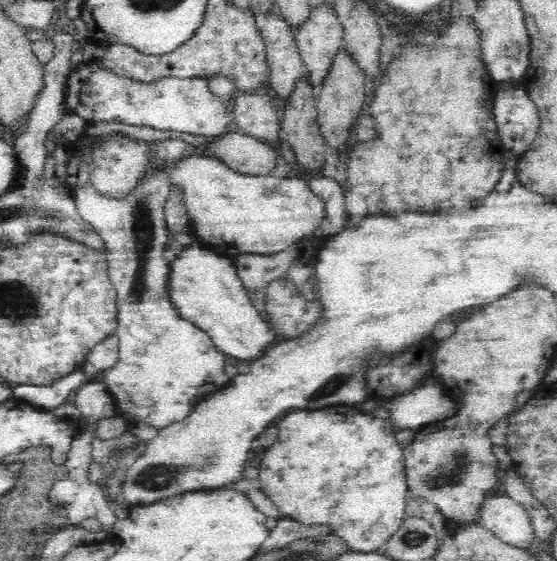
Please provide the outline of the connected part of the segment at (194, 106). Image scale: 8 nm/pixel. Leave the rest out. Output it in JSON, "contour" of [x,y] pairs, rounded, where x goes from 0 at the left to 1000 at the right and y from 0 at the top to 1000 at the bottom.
{"contour":[[[183,109],[147,114],[126,132],[120,146],[117,191],[140,205],[158,221],[194,216],[194,219],[230,219],[230,223],[259,223],[294,234],[323,234],[345,241],[400,241],[406,223],[415,216],[413,187],[397,180],[373,153],[373,139],[366,137],[289,137],[275,146],[244,143],[233,135],[219,135],[199,123],[187,121]]]}

